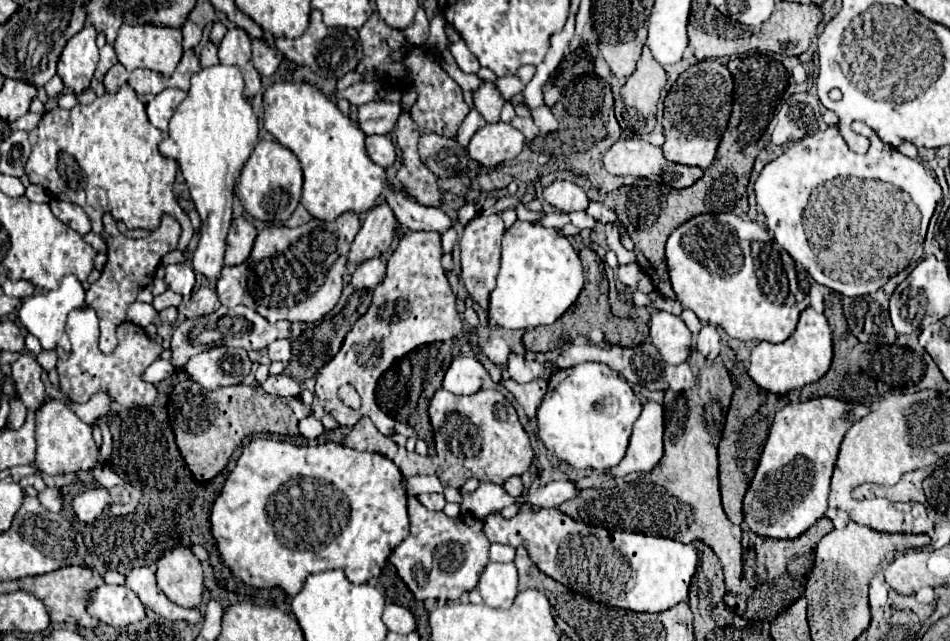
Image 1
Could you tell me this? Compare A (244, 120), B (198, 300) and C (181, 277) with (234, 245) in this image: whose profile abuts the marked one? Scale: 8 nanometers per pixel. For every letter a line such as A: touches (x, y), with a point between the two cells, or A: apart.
A: touches (225, 241)
B: apart
C: apart

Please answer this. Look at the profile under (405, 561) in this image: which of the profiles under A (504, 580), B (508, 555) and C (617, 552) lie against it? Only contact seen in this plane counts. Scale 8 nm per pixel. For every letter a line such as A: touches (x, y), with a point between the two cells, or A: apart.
A: touches (480, 573)
B: touches (488, 551)
C: touches (484, 533)

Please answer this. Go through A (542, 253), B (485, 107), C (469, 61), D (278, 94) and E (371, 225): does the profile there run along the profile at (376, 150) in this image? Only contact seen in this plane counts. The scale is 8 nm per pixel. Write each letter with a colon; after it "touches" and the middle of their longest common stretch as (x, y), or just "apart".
A: apart
B: apart
C: apart
D: touches (369, 156)
E: apart

